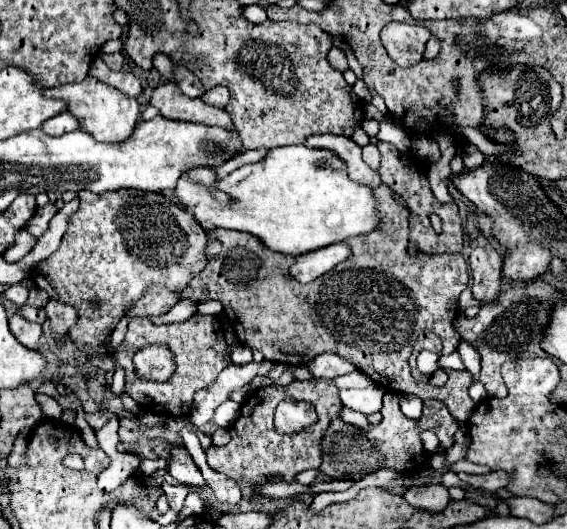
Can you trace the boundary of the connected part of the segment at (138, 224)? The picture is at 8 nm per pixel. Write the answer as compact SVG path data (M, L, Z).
M90 190L78 192L80 208L68 220L68 230L62 236L60 248L46 260L32 268L30 278L38 288L48 292L52 300L66 302L76 308L78 322L70 328L68 336L76 348L88 348L96 354L108 354L110 334L124 312L142 296L152 284L164 284L170 290L182 290L194 276L206 266L206 232L196 218L180 208L176 202L158 192L144 190L114 190L106 194L94 194Z

